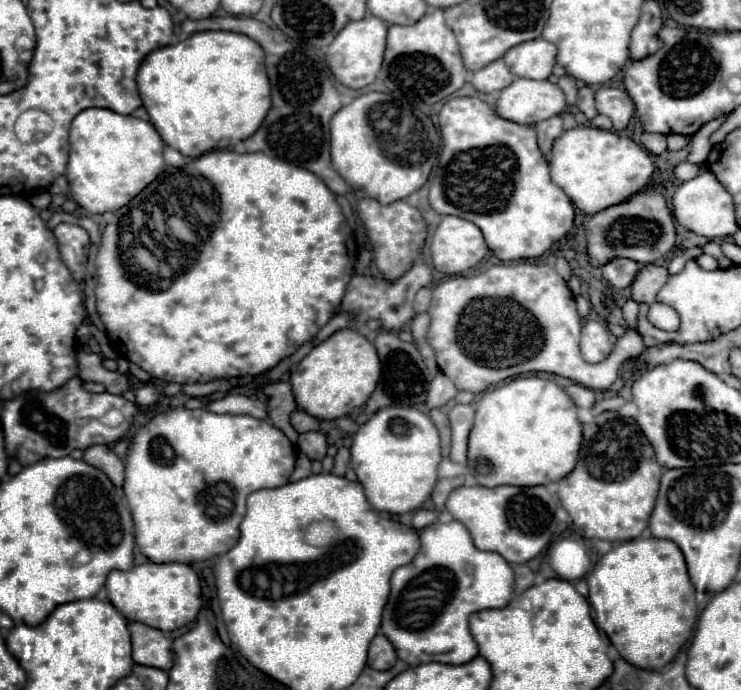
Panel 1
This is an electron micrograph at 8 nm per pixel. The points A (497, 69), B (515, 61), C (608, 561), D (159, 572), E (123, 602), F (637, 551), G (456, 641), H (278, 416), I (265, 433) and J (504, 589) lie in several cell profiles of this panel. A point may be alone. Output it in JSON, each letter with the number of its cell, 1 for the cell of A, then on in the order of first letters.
{"A":1,"B":2,"C":3,"D":4,"E":4,"F":3,"G":5,"H":6,"I":7,"J":5}

